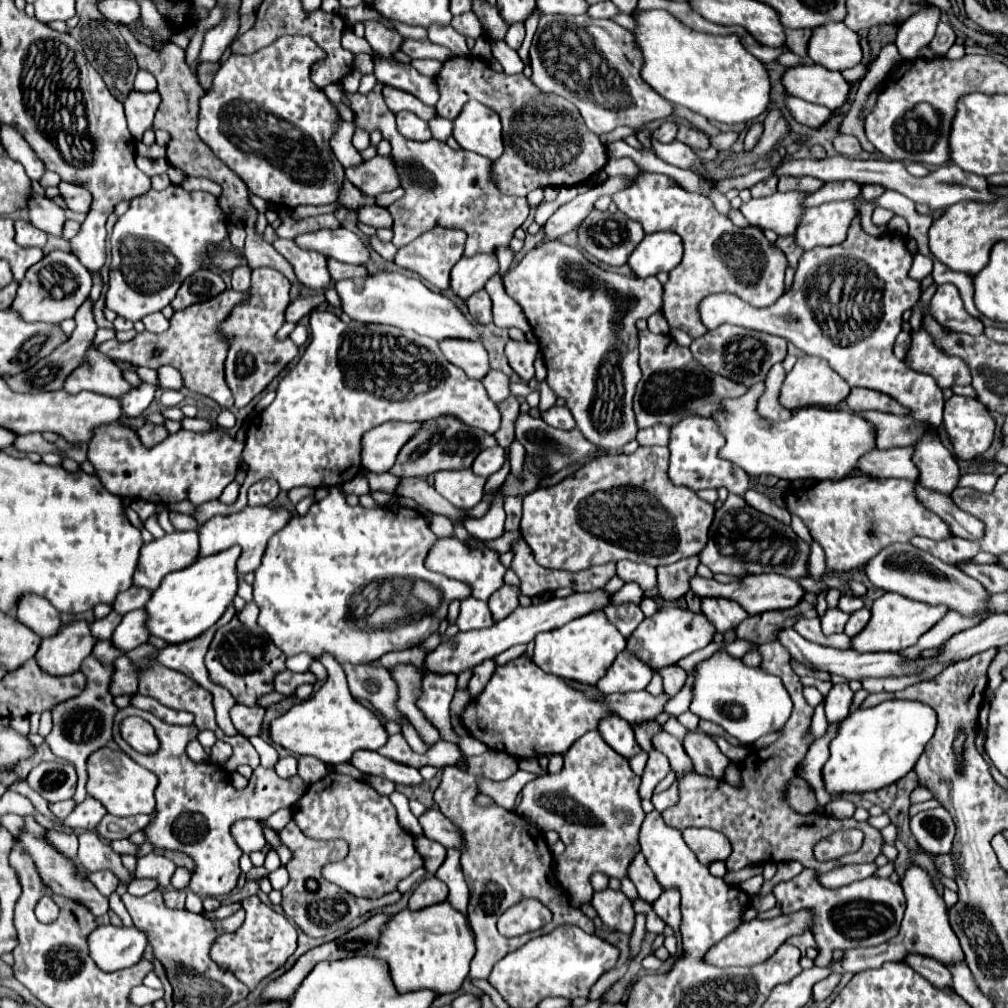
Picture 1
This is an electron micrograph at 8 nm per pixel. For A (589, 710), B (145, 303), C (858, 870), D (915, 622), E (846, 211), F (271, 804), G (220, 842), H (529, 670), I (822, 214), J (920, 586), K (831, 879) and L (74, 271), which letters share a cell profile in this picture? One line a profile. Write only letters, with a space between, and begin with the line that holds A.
A H
B
C K
D
E I
F G
J
L

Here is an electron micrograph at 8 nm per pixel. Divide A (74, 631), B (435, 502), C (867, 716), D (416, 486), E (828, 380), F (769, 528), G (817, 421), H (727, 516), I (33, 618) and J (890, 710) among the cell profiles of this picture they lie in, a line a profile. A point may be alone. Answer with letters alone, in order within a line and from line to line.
A
B D
C J
E
F H
G
I

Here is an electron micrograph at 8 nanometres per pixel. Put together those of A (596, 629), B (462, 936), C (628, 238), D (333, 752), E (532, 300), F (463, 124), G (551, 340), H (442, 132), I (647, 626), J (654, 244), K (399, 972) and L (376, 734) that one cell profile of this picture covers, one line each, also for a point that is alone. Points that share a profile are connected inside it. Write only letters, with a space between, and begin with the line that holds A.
A
B K
C
D L
E G
F
H
I
J

